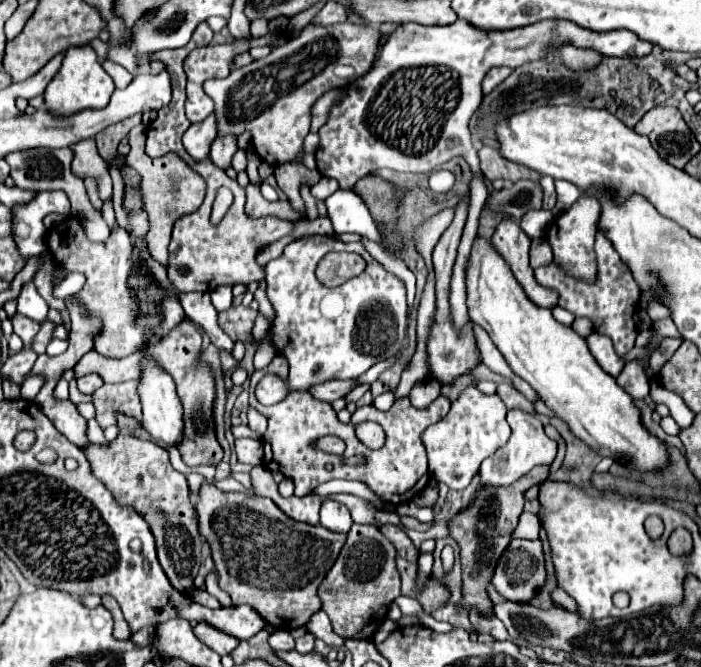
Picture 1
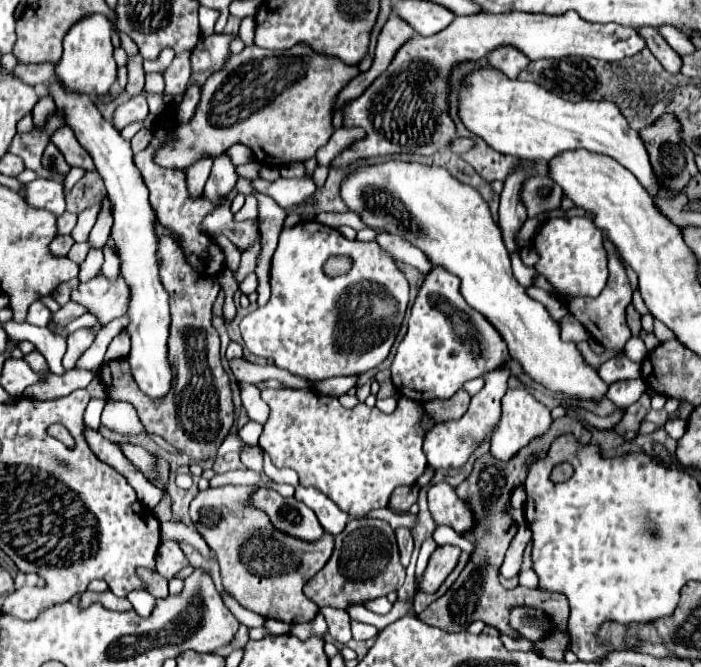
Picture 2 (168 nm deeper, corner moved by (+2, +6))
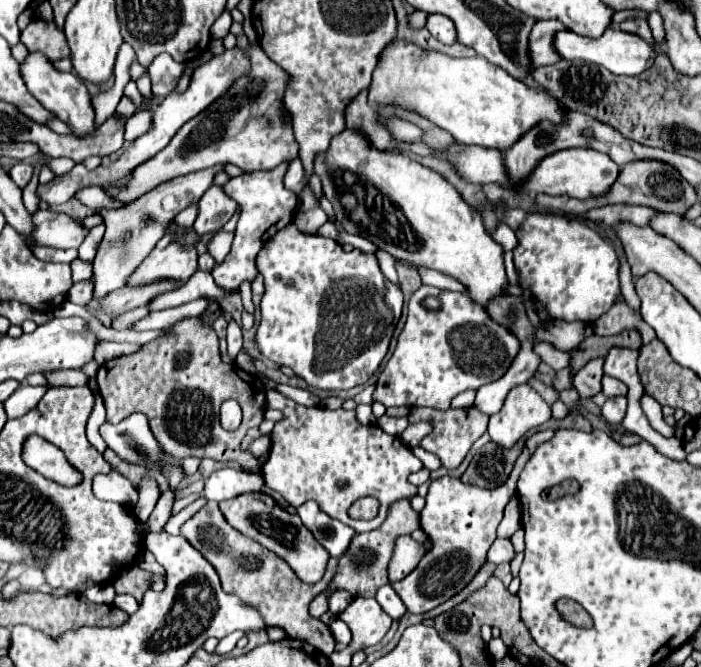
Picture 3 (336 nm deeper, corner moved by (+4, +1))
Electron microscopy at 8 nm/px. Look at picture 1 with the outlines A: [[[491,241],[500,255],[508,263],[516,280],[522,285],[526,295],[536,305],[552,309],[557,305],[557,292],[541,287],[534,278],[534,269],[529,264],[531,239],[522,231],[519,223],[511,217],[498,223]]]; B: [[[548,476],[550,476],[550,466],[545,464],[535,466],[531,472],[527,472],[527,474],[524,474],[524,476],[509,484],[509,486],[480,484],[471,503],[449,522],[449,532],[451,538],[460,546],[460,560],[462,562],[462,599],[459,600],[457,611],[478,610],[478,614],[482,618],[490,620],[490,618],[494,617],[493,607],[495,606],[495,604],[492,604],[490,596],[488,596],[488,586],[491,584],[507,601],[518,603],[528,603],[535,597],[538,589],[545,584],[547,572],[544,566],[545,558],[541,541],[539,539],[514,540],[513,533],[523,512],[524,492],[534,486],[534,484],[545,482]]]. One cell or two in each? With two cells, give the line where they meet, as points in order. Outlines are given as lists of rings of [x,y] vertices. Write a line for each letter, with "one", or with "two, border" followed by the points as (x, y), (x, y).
A: one
B: two, border (514, 540), (499, 558), (491, 577), (491, 583)

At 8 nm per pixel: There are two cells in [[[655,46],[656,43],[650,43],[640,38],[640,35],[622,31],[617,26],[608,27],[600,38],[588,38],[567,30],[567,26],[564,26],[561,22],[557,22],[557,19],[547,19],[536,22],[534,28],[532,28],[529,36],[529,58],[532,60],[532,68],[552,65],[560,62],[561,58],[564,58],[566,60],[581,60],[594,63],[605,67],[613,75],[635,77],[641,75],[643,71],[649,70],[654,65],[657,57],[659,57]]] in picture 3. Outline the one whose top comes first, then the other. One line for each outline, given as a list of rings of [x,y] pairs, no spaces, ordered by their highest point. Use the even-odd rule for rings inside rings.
[[[547,19],[536,22],[529,36],[529,58],[532,60],[532,68],[552,65],[561,61],[557,54],[553,40],[557,32],[566,31],[567,26],[557,22],[557,19]]]
[[[617,26],[608,27],[600,38],[588,38],[570,30],[559,31],[553,40],[553,46],[561,58],[594,63],[618,76],[639,76],[643,71],[649,70],[659,57],[655,48],[656,43],[640,38],[640,35],[622,31]]]

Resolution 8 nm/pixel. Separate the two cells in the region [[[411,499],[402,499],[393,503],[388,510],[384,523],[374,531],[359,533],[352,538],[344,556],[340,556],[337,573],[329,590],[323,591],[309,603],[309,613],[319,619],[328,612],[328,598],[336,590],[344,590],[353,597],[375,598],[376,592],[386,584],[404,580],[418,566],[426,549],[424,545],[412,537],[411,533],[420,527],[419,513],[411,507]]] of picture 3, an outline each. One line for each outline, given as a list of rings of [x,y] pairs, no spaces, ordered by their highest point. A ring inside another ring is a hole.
[[[402,499],[393,503],[388,510],[388,516],[384,523],[374,531],[359,533],[352,538],[344,556],[340,556],[337,573],[332,580],[329,590],[323,591],[320,595],[309,603],[309,613],[314,618],[319,619],[328,612],[328,598],[336,590],[344,590],[353,597],[375,598],[376,592],[386,584],[391,584],[388,579],[388,567],[394,550],[394,542],[398,536],[410,535],[415,529],[420,527],[419,513],[411,507],[411,499]]]
[[[398,536],[394,542],[392,559],[388,567],[388,579],[391,583],[404,580],[418,566],[420,558],[426,553],[424,545],[410,536]]]

